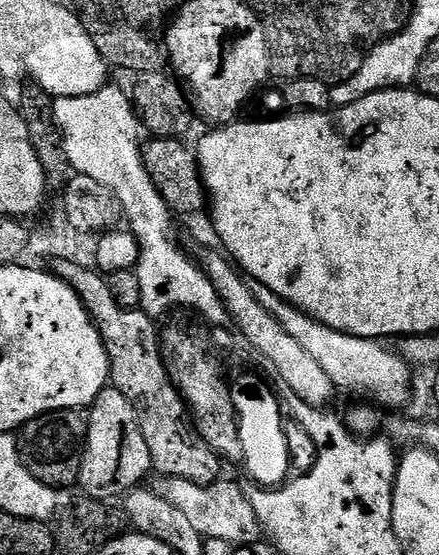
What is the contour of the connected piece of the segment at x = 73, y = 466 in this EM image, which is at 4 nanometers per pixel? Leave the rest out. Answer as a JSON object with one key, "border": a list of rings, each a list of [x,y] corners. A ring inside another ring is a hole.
{"border":[[[64,408],[58,412],[45,412],[29,420],[20,429],[17,449],[23,466],[39,482],[48,488],[64,490],[78,483],[81,478],[81,463],[85,453],[85,439],[89,433],[89,417],[76,408]]]}

